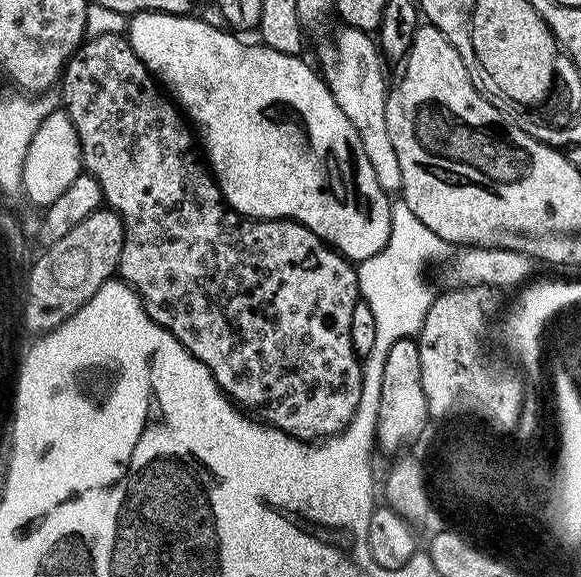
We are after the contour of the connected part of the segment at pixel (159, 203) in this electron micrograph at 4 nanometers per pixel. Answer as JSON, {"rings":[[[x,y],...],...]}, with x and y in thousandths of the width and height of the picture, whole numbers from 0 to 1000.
{"rings":[[[210,59],[150,64],[114,106],[114,118],[103,137],[105,149],[108,177],[105,182],[131,222],[146,300],[167,312],[181,355],[210,376],[217,397],[203,452],[201,480],[236,506],[255,548],[263,558],[296,575],[296,582],[310,589],[313,601],[329,617],[351,629],[365,645],[372,666],[391,683],[396,695],[415,705],[418,712],[435,714],[458,737],[472,738],[491,752],[501,752],[520,766],[539,766],[583,752],[606,728],[620,700],[623,678],[625,629],[602,588],[606,534],[613,534],[613,527],[620,522],[611,463],[575,428],[561,425],[530,393],[518,392],[515,385],[411,374],[389,355],[389,345],[384,343],[382,329],[370,315],[367,300],[344,272],[343,262],[341,267],[334,262],[337,239],[322,206],[310,196],[308,185],[275,154],[274,144],[253,121],[241,97],[234,97],[234,90],[224,81],[222,64]]]}

